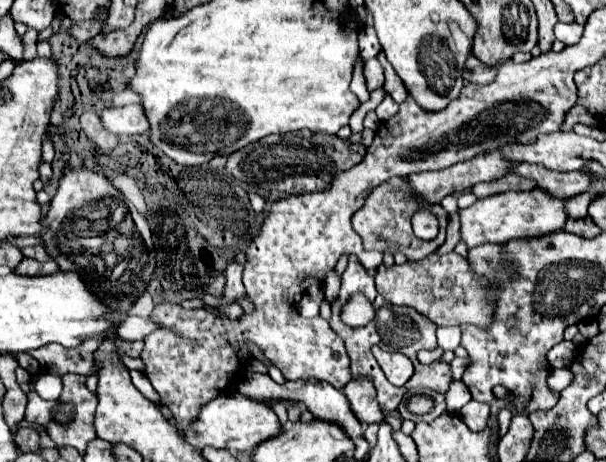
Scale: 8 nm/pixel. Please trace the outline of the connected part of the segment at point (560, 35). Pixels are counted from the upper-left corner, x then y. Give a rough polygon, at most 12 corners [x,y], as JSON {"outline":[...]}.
{"outline":[[556,23],[554,35],[564,45],[578,43],[584,27]]}

